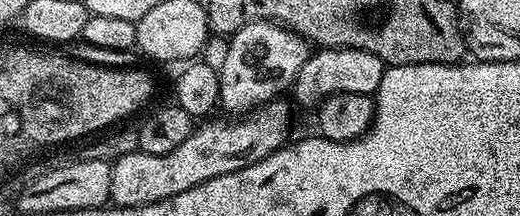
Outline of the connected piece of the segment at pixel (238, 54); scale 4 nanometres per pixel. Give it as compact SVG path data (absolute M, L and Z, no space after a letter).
M268 19L245 23L235 35L229 36L227 43L230 44L218 67L218 102L221 110L230 111L226 113L234 117L241 117L281 96L278 94L293 84L312 54L311 44L305 35L299 35L297 31Z

